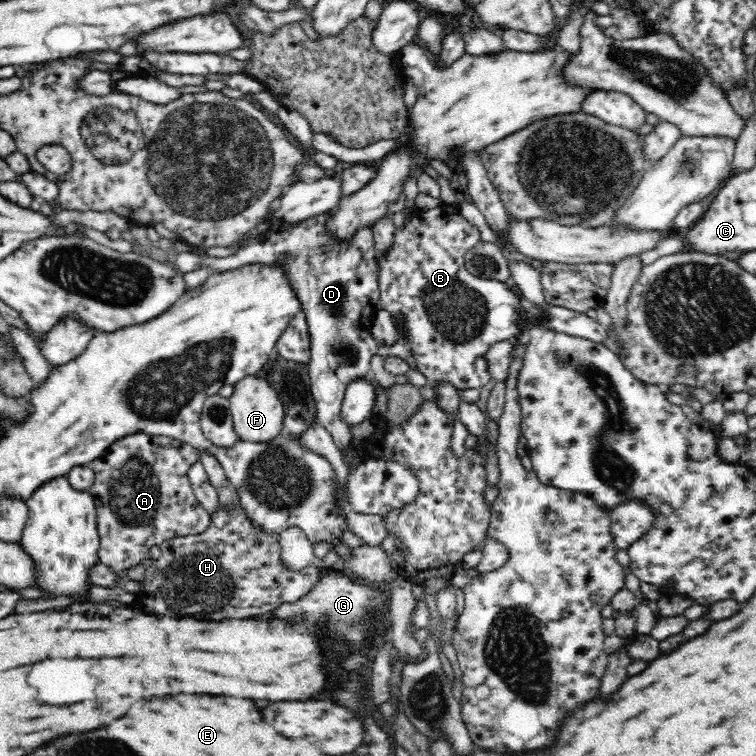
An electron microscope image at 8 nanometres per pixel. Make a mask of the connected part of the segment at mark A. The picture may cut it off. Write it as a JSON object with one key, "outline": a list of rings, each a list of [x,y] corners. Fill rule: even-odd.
{"outline":[[[137,433],[116,440],[102,456],[86,464],[94,471],[94,484],[89,493],[96,503],[100,563],[109,566],[118,577],[126,579],[128,569],[148,557],[152,546],[160,546],[171,538],[200,534],[210,526],[211,516],[196,498],[188,478],[189,468],[198,460],[200,452],[186,442]]]}

